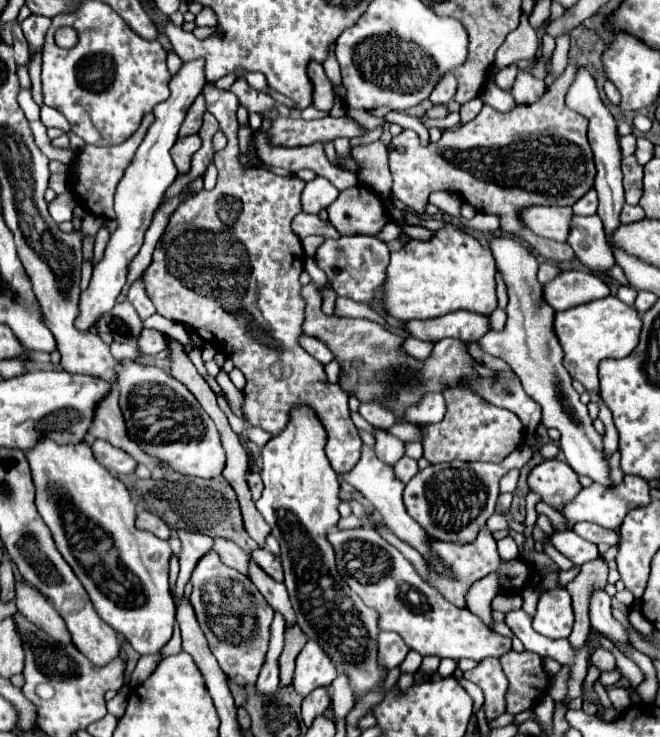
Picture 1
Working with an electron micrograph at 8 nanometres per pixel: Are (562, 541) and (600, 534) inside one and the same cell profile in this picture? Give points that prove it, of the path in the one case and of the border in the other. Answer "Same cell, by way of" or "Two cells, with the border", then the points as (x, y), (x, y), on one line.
Two cells, with the border (571, 529), (576, 534), (578, 534), (578, 536), (584, 538), (584, 540), (588, 540), (588, 542), (593, 542), (594, 544), (598, 545)

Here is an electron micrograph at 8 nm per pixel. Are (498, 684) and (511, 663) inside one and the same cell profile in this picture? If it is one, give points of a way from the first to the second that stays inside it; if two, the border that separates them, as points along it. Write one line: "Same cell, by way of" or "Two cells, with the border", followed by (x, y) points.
Two cells, with the border (499, 659), (500, 664), (502, 665), (502, 670), (504, 671), (504, 674), (506, 675), (506, 678), (509, 682), (509, 688), (505, 696), (506, 714)

